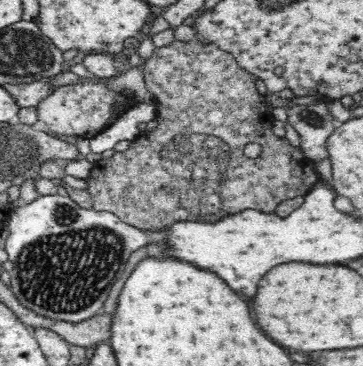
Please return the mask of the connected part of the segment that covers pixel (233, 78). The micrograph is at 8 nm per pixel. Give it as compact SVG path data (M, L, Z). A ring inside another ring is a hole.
M193 38L190 41L174 40L164 47L154 48L152 54L143 64L143 77L147 88L152 91L155 99L157 99L157 115L162 118L162 123L158 125L154 131L144 132L135 142L129 143L128 147L122 153L114 152L114 155L109 159L100 159L93 164L92 169L85 181L88 183L87 191L93 198L93 209L96 211L108 211L117 215L124 223L138 228L142 231L162 232L165 233L162 241L154 241L144 247L140 247L138 251L138 259L145 259L146 257L160 257L166 254L170 248L171 243L167 243L167 233L174 222L181 221L195 221L195 222L214 222L220 221L222 218L230 214L237 214L245 209L256 209L264 213L274 212L274 208L278 203L288 199L294 199L298 196L304 196L309 193L320 181L320 176L315 170L315 165L310 162L300 148L294 148L288 140L284 137L279 138L272 132L272 106L270 102L265 101L265 96L260 95L256 88L257 77L242 69L236 58L227 51L220 49L217 45L212 43L202 43ZM248 143L258 143L262 148L262 153L256 159L250 159L244 155L244 148Z

